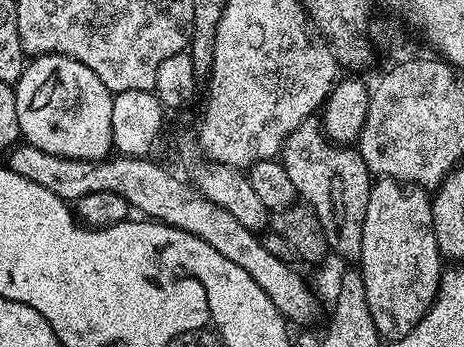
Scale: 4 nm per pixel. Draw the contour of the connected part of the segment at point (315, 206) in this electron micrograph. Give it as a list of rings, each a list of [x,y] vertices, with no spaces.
[[[311,118],[288,134],[280,162],[284,170],[288,170],[288,178],[292,178],[292,186],[296,186],[299,197],[309,204],[316,218],[320,218],[327,249],[342,260],[361,261],[364,214],[368,210],[372,177],[357,147],[334,143],[323,132],[322,124]]]

